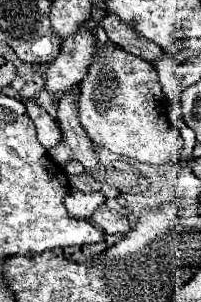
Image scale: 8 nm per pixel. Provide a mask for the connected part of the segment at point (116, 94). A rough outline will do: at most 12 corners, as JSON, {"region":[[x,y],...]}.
{"region":[[99,47],[79,121],[111,153],[181,159],[155,67]]}

